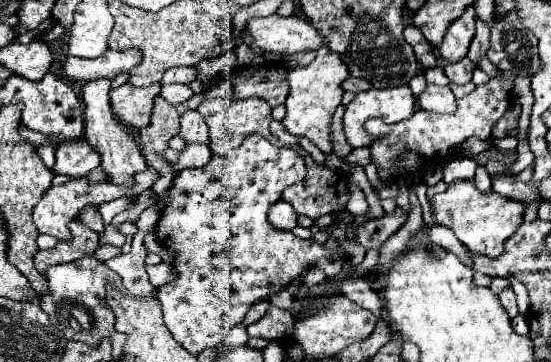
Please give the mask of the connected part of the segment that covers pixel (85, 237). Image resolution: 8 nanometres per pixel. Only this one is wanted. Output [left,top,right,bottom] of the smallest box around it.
[35,218,99,275]

